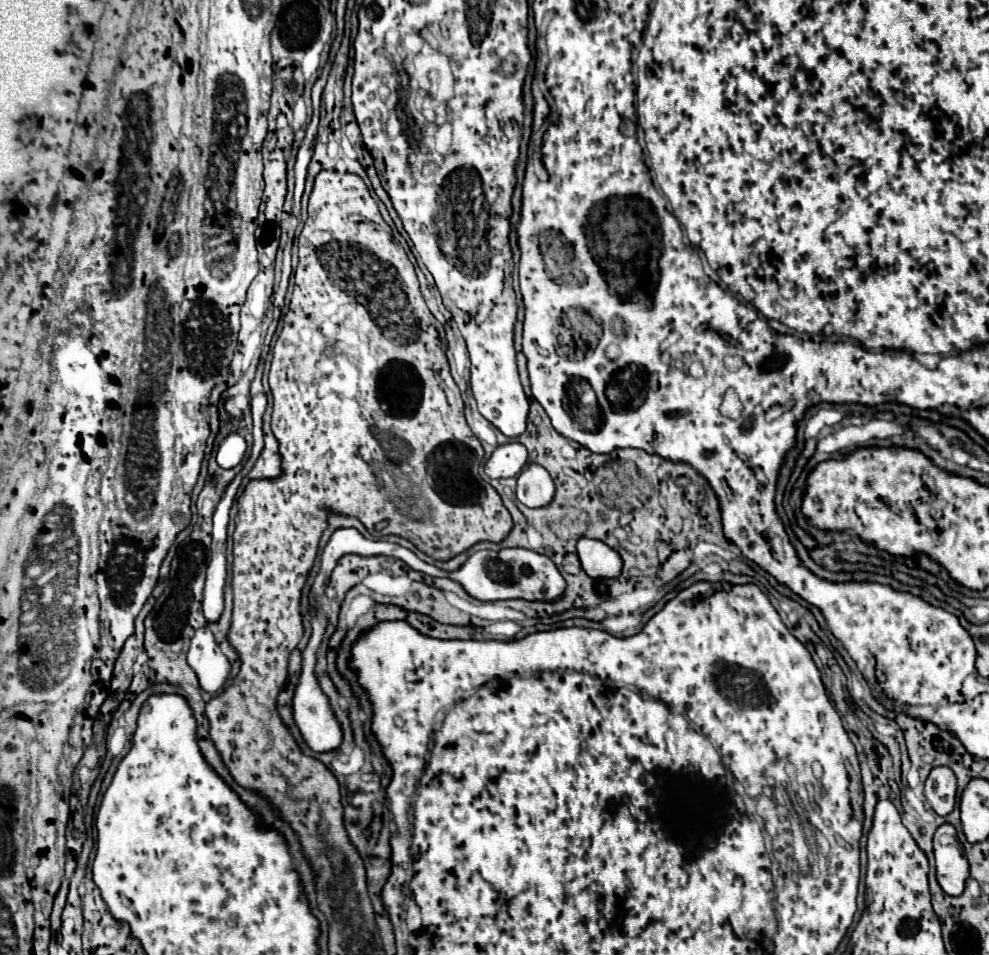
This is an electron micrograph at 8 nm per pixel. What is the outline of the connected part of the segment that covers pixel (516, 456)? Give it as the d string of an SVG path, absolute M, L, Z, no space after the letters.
M510 441L494 449L484 469L486 469L486 475L492 479L514 477L522 471L526 463L528 463L528 451L524 449L524 445L520 445L518 441Z

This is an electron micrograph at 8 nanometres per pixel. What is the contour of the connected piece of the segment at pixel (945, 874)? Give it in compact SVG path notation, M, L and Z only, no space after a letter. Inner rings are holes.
M944 823L934 833L934 857L936 857L936 877L946 895L958 897L964 891L964 883L970 875L968 859L958 843L956 829Z

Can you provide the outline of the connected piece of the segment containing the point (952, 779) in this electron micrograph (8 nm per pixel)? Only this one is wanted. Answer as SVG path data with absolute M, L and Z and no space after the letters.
M934 767L928 775L924 795L938 815L948 815L956 805L956 775L950 767Z

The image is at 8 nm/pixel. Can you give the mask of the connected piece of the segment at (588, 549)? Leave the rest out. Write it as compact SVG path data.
M580 537L578 539L578 557L582 569L592 579L614 579L622 571L622 557L618 551L608 547L602 541Z

